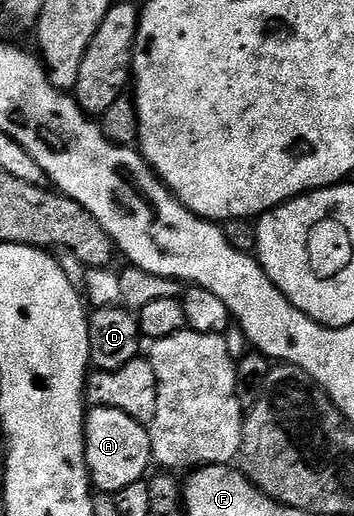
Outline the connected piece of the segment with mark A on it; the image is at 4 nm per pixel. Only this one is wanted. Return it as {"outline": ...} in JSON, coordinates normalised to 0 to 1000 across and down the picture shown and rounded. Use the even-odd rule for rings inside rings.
{"outline":[[[260,789],[237,812],[237,872],[251,926],[274,950],[294,959],[325,959],[345,944],[398,930],[418,901],[432,899],[429,860],[415,829],[398,818],[367,812],[331,793]]]}

